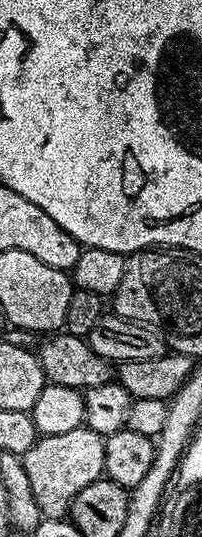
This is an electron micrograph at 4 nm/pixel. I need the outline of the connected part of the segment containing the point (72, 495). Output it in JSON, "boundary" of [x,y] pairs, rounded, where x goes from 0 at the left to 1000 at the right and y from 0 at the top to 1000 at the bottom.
{"boundary":[[[416,791],[381,799],[342,799],[342,806],[282,806],[277,810],[218,810],[178,816],[173,825],[144,836],[144,844],[104,849],[124,866],[124,881],[144,886],[144,903],[163,907],[163,926],[193,944],[193,957],[213,966],[302,966],[351,950],[351,937],[460,896],[515,890],[520,879],[520,829],[515,812]]]}

